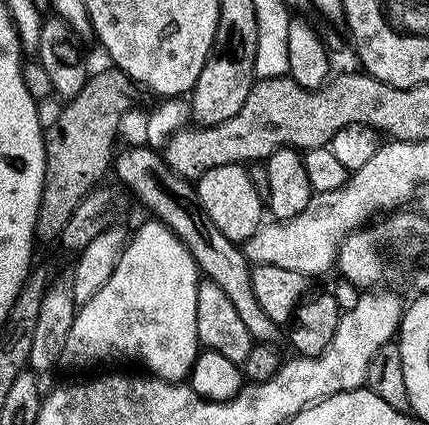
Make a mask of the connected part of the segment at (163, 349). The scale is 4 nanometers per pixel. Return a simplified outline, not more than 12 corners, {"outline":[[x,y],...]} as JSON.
{"outline":[[141,224],[78,308],[66,354],[116,351],[183,381],[201,350],[198,264]]}

